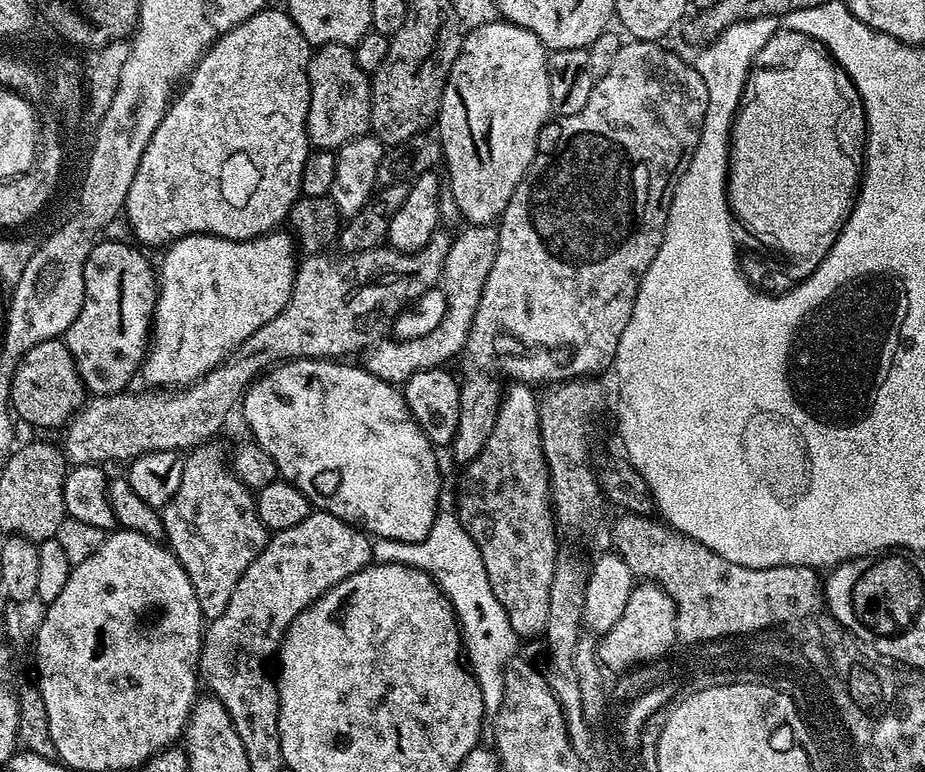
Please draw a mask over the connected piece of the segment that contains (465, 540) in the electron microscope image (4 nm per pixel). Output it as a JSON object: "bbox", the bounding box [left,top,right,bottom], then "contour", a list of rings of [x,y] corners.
{"bbox":[372,511,518,718],"contour":[[[437,511],[430,534],[418,542],[373,539],[372,559],[378,564],[405,564],[422,570],[442,589],[456,612],[462,648],[482,690],[485,713],[496,718],[500,715],[504,694],[504,668],[517,655],[518,637],[510,626],[510,618],[506,618],[506,610],[502,610],[502,602],[498,602],[494,590],[490,590],[490,578],[486,578],[486,566],[482,566],[482,554],[474,538],[470,538],[455,511],[444,511]]]}

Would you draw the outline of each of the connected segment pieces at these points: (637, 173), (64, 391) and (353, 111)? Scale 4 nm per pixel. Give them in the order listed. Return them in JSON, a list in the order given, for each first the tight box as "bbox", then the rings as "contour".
[{"bbox":[450,40,706,466],"contour":[[[633,40],[621,43],[618,54],[614,58],[610,70],[598,77],[594,90],[590,90],[590,98],[586,106],[578,110],[578,114],[559,117],[555,122],[556,133],[537,151],[528,168],[528,173],[514,190],[504,215],[498,221],[498,250],[494,258],[494,266],[490,266],[490,274],[486,278],[486,286],[482,290],[482,298],[478,302],[478,310],[474,322],[470,326],[466,357],[472,363],[472,373],[460,386],[460,421],[454,434],[450,451],[460,466],[466,466],[478,458],[478,454],[486,446],[490,434],[494,430],[494,422],[498,418],[502,399],[502,384],[495,376],[505,376],[505,381],[519,382],[529,386],[544,384],[551,386],[562,384],[566,380],[592,378],[596,372],[604,372],[613,367],[618,350],[618,342],[622,342],[622,330],[626,330],[626,322],[630,322],[630,314],[634,310],[636,295],[640,289],[646,270],[650,270],[650,262],[654,262],[654,254],[662,246],[662,238],[668,221],[668,211],[672,201],[674,181],[684,165],[690,162],[694,150],[698,146],[698,138],[702,134],[702,122],[706,114],[706,82],[702,82],[702,74],[691,63],[688,64],[680,56],[664,49],[665,45],[650,40]]]},{"bbox":[10,339,85,429],"contour":[[[63,339],[33,344],[20,365],[11,373],[10,379],[10,407],[13,413],[36,428],[63,429],[68,421],[85,407],[84,381],[80,379],[80,371],[76,369],[74,358],[64,345]]]},{"bbox":[308,44,372,150],"contour":[[[322,44],[308,60],[310,106],[308,138],[316,150],[335,150],[359,136],[369,135],[372,119],[372,81],[358,66],[355,51],[346,44]]]}]

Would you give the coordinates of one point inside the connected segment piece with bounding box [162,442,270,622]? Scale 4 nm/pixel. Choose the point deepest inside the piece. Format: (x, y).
(211, 525)

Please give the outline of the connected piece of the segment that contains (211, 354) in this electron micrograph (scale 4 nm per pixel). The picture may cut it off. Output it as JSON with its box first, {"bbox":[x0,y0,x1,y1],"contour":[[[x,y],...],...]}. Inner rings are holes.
{"bbox":[139,230,298,390],"contour":[[[273,230],[265,236],[256,236],[252,240],[223,240],[217,236],[183,236],[180,240],[174,240],[163,249],[164,257],[158,260],[158,291],[156,293],[156,310],[154,313],[154,335],[151,337],[143,364],[140,365],[139,379],[144,379],[145,385],[156,390],[179,390],[187,388],[201,380],[210,370],[223,364],[233,352],[238,351],[266,322],[270,322],[286,306],[286,302],[292,293],[292,287],[296,281],[296,270],[298,267],[298,245],[291,235],[284,230]]]}

